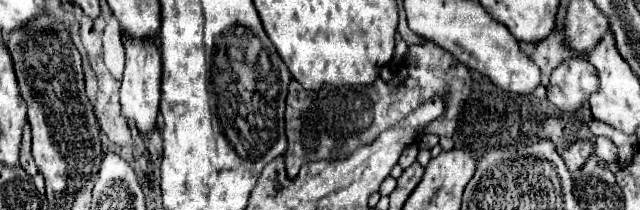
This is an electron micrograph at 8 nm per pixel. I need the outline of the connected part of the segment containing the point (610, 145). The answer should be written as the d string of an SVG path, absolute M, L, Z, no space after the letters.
M596 138L596 156L604 162L616 162L618 154L616 154L616 144L610 138Z

